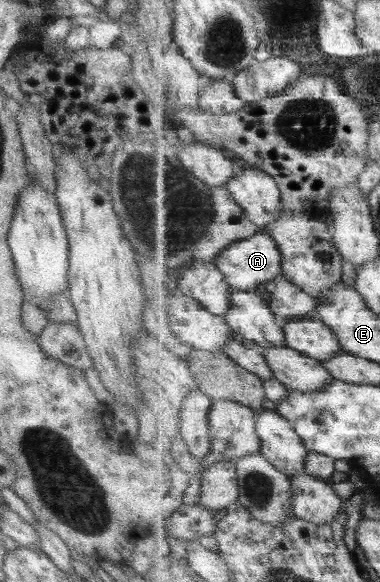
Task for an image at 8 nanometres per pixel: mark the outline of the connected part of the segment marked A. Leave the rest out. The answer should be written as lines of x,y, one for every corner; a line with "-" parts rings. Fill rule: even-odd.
263,231
251,236
249,239
241,239
226,247
215,263
225,274
229,287
236,291
254,292
264,283
277,279
284,275
282,268
282,253
278,243
271,235

